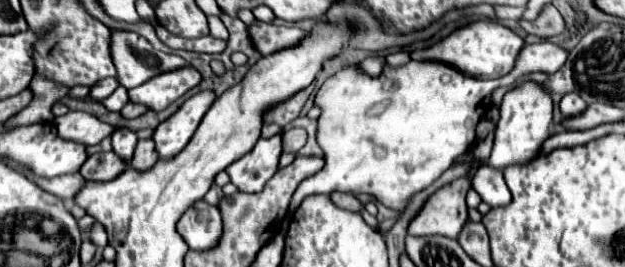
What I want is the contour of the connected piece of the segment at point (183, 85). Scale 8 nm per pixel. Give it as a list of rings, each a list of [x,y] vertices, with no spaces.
[[[183,66],[159,76],[153,76],[145,84],[133,88],[133,102],[141,102],[149,106],[151,110],[163,110],[177,98],[181,98],[187,90],[197,86],[201,82],[201,76],[195,68]]]

